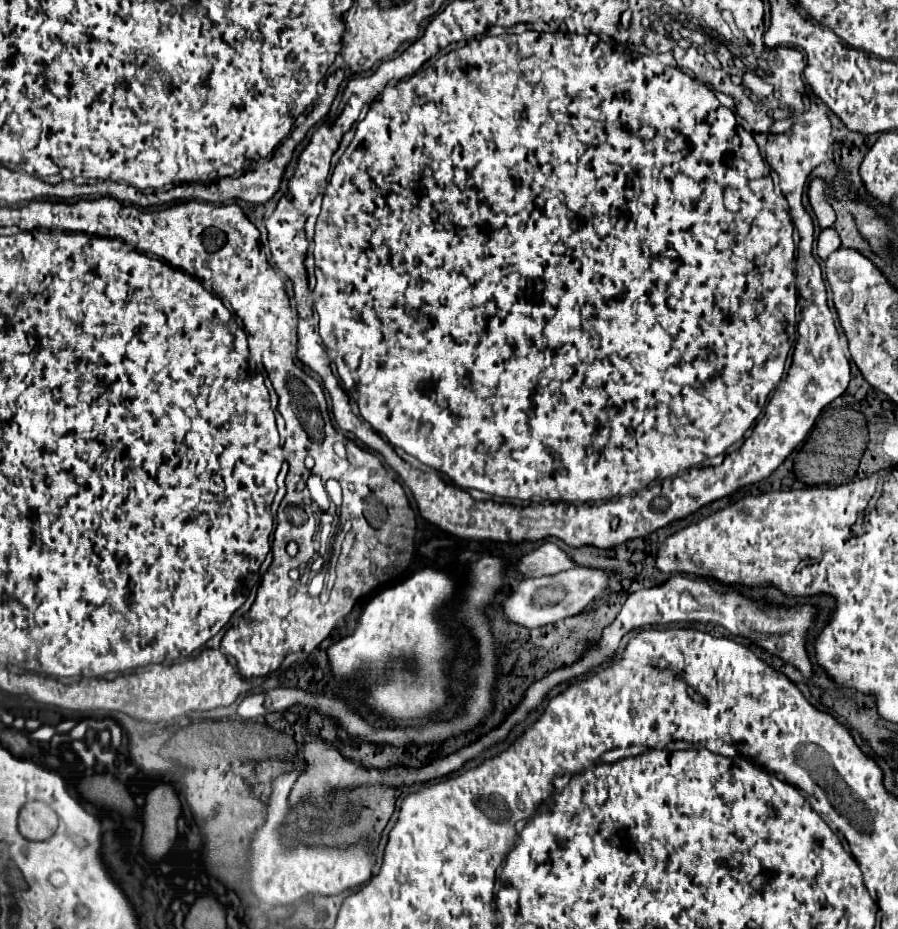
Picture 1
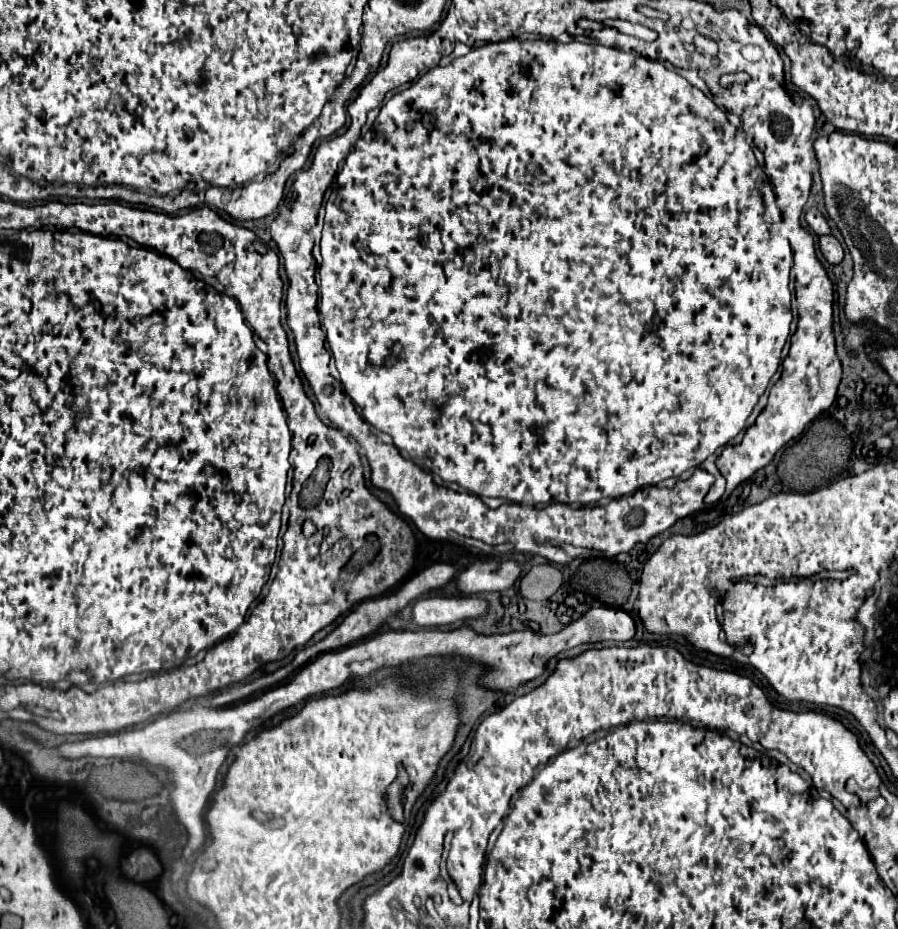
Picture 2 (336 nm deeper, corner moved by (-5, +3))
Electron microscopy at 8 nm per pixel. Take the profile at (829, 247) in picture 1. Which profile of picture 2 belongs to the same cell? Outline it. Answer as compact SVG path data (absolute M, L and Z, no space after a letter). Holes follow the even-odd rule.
M833 235L819 237L819 249L823 257L829 261L829 265L839 265L843 261L843 247Z

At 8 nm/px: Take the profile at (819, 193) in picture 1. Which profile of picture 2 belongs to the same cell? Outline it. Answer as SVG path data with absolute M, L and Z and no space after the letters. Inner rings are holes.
M817 207L809 209L809 211L805 213L805 219L807 219L809 227L811 227L817 235L827 235L827 233L829 233L829 225L827 225L825 217L819 213L819 209L817 209Z

